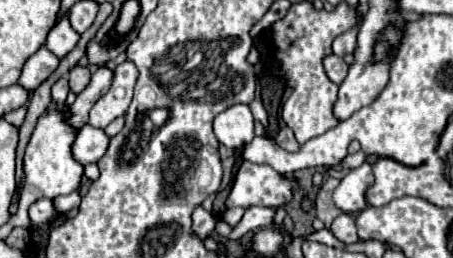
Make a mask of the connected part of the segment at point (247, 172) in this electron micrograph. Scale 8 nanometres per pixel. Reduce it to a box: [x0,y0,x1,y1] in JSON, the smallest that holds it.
[227,161,297,209]

